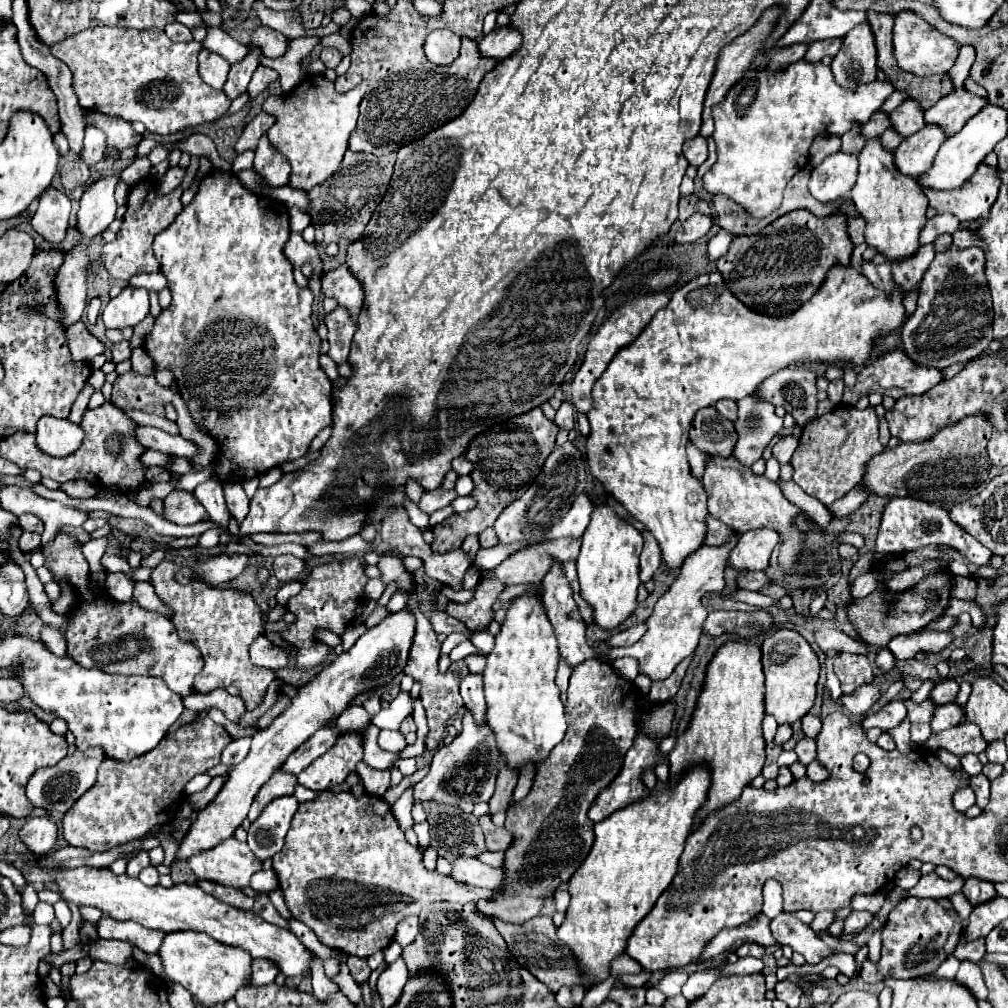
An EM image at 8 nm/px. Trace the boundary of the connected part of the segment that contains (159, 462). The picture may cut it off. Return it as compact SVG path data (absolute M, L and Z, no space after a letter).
M146 450L142 456L140 456L140 462L148 468L148 466L160 466L160 468L164 468L166 464L168 464L168 460L170 460L170 456L166 456L166 454L160 454L160 452L154 452L154 450Z

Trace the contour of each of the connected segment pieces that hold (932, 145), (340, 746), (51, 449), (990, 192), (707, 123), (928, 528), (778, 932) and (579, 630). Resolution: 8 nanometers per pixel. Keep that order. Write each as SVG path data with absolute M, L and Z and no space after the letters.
M924 126L920 132L902 140L902 144L894 150L894 166L906 176L924 174L934 162L934 154L940 144L946 140L946 134L938 126Z
M362 732L340 734L336 746L332 746L298 774L298 784L314 792L324 792L330 786L344 784L346 778L356 772L362 754Z
M44 416L38 422L36 430L36 446L46 452L48 456L62 458L76 452L82 444L84 432L78 424L68 420L60 420L54 416Z
M980 164L976 174L964 182L962 188L938 192L938 190L924 190L930 200L930 208L938 210L938 214L950 212L958 220L978 220L990 218L990 206L994 198L998 198L1000 182L996 168Z
M770 8L764 12L764 16L756 22L756 26L752 26L746 34L742 34L740 38L736 38L734 42L730 42L722 52L720 52L720 58L718 58L718 66L716 66L716 72L714 72L714 78L712 78L712 84L706 92L706 102L704 102L704 114L702 114L702 128L700 128L700 136L704 138L710 138L712 136L712 130L714 130L714 122L712 122L712 116L710 116L710 110L712 106L720 104L726 100L726 94L730 92L730 86L736 86L742 76L754 68L760 68L764 66L764 56L766 52L762 50L762 42L766 40L766 36L770 34L776 18L778 18L780 10L778 8Z
M892 498L886 504L886 510L882 514L882 524L880 524L880 532L878 532L874 550L878 554L896 554L896 552L916 550L920 546L930 546L930 544L950 546L950 548L962 552L970 562L974 562L978 566L990 566L990 562L992 562L990 550L986 550L976 538L972 538L968 532L964 532L958 524L954 524L950 520L948 512L942 510L940 506L932 506L928 502L914 500L914 498Z
M778 914L770 920L770 930L776 944L788 944L794 952L800 952L808 964L818 964L820 960L836 954L826 942L822 942L814 930L792 914Z
M556 562L552 566L552 570L549 570L546 576L544 577L543 591L542 591L542 600L544 606L546 606L546 614L550 618L550 624L554 626L556 630L556 638L558 638L558 646L560 646L560 656L568 660L570 666L578 666L582 664L584 660L590 660L590 658L598 658L600 654L586 642L586 624L578 612L578 606L572 598L572 588L560 568L560 564Z

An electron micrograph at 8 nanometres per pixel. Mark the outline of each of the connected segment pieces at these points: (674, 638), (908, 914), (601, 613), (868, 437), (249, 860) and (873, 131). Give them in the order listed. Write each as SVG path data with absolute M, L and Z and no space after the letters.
M734 534L734 538L730 542L724 542L722 546L702 544L690 558L686 558L676 582L656 602L652 616L646 620L648 632L644 634L644 638L638 640L630 648L610 648L602 656L610 658L610 660L616 660L622 656L632 656L638 660L640 674L648 676L652 682L666 680L674 672L674 668L684 658L688 658L694 652L694 648L698 646L698 638L702 634L702 624L708 616L708 612L700 600L708 590L722 590L724 588L724 584L726 584L724 582L724 568L728 566L728 556L730 556L730 550L736 546L736 540L738 540L738 534Z
M904 898L890 912L888 922L882 932L882 958L878 964L864 960L862 980L868 984L878 984L884 978L918 978L934 972L956 948L962 936L962 922L952 908L948 898Z
M600 504L594 508L588 530L582 536L582 550L576 560L578 564L578 580L580 580L580 596L594 610L594 624L602 630L618 628L638 606L638 586L640 582L640 556L642 552L642 534L620 520L616 512L608 504Z
M838 406L834 412L814 418L808 426L804 426L798 448L790 460L794 468L792 480L822 504L832 504L834 500L842 498L860 484L870 458L884 450L878 440L878 424L880 422L872 406L866 410L858 410L854 406Z
M228 838L216 848L196 854L188 864L200 880L240 890L250 886L250 876L254 872L262 870L262 860L254 856L246 842L238 842L236 838Z
M874 112L872 118L862 126L862 134L866 140L870 138L878 138L886 128L890 126L890 118L884 112Z

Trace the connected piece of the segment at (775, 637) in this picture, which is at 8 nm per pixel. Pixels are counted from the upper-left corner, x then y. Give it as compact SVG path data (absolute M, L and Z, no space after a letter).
M776 630L772 636L768 636L762 642L762 666L764 666L764 676L766 676L766 714L774 716L778 724L794 724L800 720L804 714L810 712L816 700L816 682L820 674L820 662L810 644L794 630Z

